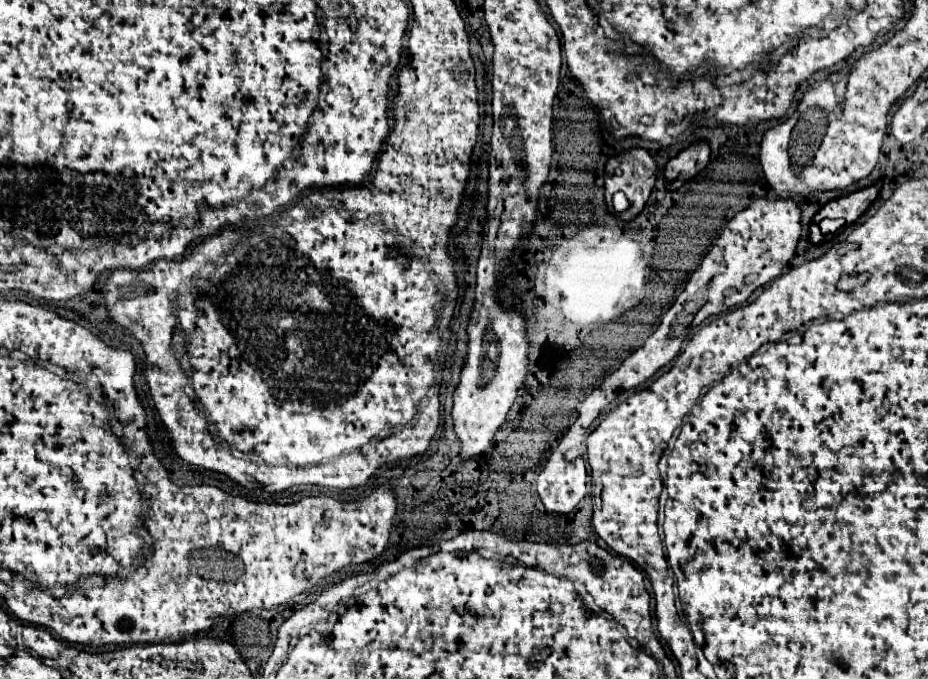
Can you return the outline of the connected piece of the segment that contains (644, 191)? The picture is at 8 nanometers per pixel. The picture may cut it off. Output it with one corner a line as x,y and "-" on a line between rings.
638,148
610,158
606,164
606,180
604,180
604,198
608,212
614,214
612,194
622,190
630,206
626,212
614,216
624,222
634,220
648,202
654,182
656,182
656,162
646,150

